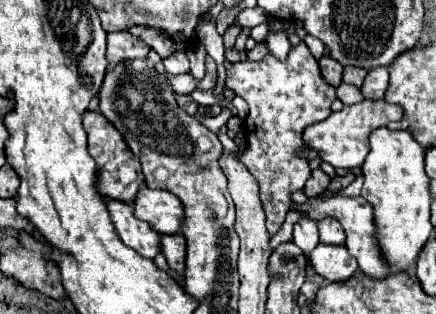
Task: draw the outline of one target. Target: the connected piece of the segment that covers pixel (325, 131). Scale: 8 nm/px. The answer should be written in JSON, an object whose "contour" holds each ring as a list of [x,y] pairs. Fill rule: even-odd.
{"contour":[[[340,84],[336,88],[336,96],[338,96],[338,100],[342,100],[342,104],[352,104],[352,106],[344,106],[340,112],[332,112],[326,120],[308,126],[304,130],[302,138],[304,138],[306,148],[316,150],[318,156],[324,162],[332,164],[334,168],[344,168],[344,170],[360,168],[362,162],[366,160],[368,150],[370,150],[370,142],[368,142],[370,132],[380,128],[380,126],[386,126],[388,122],[400,120],[402,108],[396,104],[388,104],[384,100],[364,100],[360,90],[356,86],[350,86],[350,84]]]}

